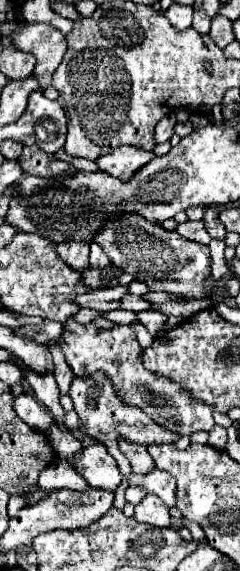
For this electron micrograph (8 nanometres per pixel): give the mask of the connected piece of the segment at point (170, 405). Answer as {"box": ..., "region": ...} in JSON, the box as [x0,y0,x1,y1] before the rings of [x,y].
{"box":[62,318,216,436],"region":[[[70,318],[64,330],[62,352],[76,376],[88,376],[96,370],[106,370],[118,394],[122,394],[122,398],[126,398],[130,406],[142,408],[154,422],[170,426],[170,430],[178,430],[184,436],[190,436],[192,432],[198,430],[210,432],[216,426],[210,406],[194,402],[190,396],[184,394],[180,386],[174,386],[174,382],[166,382],[166,378],[154,378],[142,366],[142,360],[138,358],[138,346],[140,344],[128,326],[114,326],[110,330],[100,330],[94,324],[78,324]]]}

